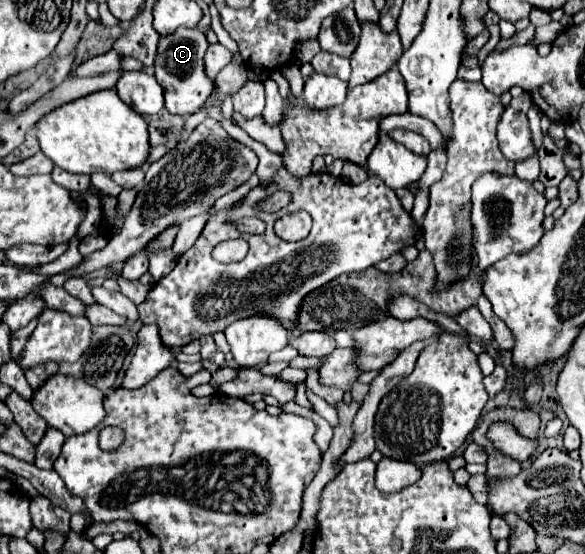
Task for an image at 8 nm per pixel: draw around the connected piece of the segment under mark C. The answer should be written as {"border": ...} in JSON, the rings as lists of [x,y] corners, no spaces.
{"border":[[[177,28],[173,34],[161,36],[155,58],[155,78],[165,92],[165,108],[171,114],[189,116],[197,112],[213,92],[213,80],[205,72],[205,50],[209,42],[199,28]]]}

